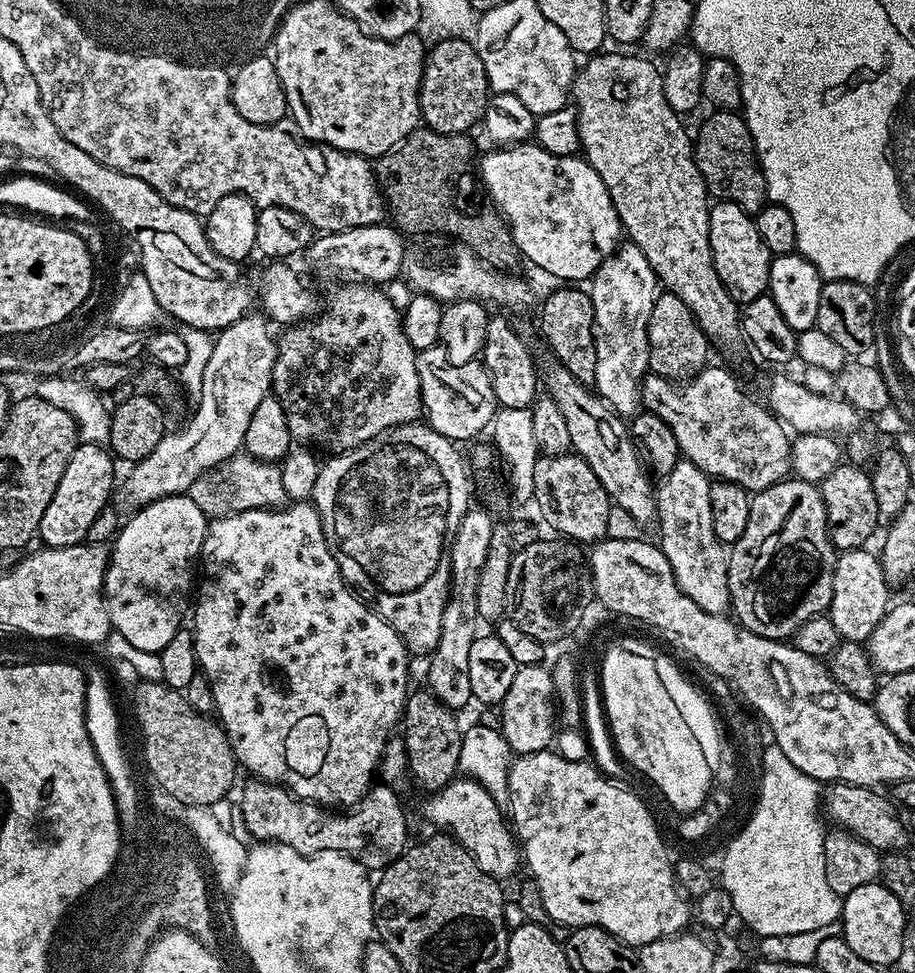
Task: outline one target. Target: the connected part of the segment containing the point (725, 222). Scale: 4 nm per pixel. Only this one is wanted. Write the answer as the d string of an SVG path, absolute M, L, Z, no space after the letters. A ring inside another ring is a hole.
M725 200L711 205L710 250L714 258L714 270L718 270L718 278L722 278L728 291L741 305L768 292L770 266L774 257L766 242L762 242L762 234L758 234L755 219L746 210Z

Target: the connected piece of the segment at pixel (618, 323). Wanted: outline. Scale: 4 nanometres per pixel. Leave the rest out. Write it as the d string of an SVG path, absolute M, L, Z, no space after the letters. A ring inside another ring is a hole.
M631 242L621 243L602 266L590 278L590 295L594 306L594 322L596 323L596 378L595 391L601 400L609 405L613 412L621 418L631 418L641 407L640 384L649 375L648 366L648 327L650 326L650 310L654 310L654 302L658 295L658 281L650 262L646 262L646 254L638 250Z

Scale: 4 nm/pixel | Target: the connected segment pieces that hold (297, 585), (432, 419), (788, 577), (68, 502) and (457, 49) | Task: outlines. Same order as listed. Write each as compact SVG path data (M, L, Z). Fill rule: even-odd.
M292 502L283 508L251 508L211 521L202 542L198 568L201 573L204 571L204 577L201 580L199 577L198 591L194 596L194 611L190 616L196 645L196 663L199 671L210 682L210 690L216 703L215 715L228 735L237 765L243 771L245 768L252 772L248 774L255 779L287 788L297 800L307 800L309 804L319 804L329 810L347 810L359 804L377 779L386 742L397 731L404 715L405 704L410 695L410 653L398 633L349 588L338 570L338 562L334 562L334 554L330 554L330 546L324 537L315 503Z
M439 346L427 348L416 357L418 382L424 403L423 415L429 428L445 436L447 440L461 442L487 429L498 411L496 395L490 374L483 363L471 360L462 366L454 366L446 358L446 350Z
M785 478L755 493L751 500L747 505L746 530L742 530L742 538L738 538L735 544L731 545L728 554L728 585L732 595L730 612L738 621L739 627L771 640L787 641L795 637L796 630L810 618L827 613L834 590L834 570L838 550L832 545L832 539L828 536L826 506L815 483L797 478ZM772 508L788 509L785 510L784 521L780 524L780 537L777 538L776 545L768 556L768 539L772 536Z
M77 443L70 462L66 462L62 482L58 482L58 490L54 490L54 498L50 498L46 514L42 514L38 536L44 539L43 543L47 547L65 548L85 543L87 530L99 512L109 507L113 499L114 485L117 483L115 466L114 457L107 447L99 443Z
M437 40L427 49L424 58L424 73L420 83L420 118L430 130L447 136L459 136L467 133L484 119L484 111L488 105L490 89L486 78L486 66L482 66L482 58L478 58L476 45L469 40Z

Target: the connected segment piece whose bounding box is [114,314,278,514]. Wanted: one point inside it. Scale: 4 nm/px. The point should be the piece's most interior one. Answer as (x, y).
(239, 374)

